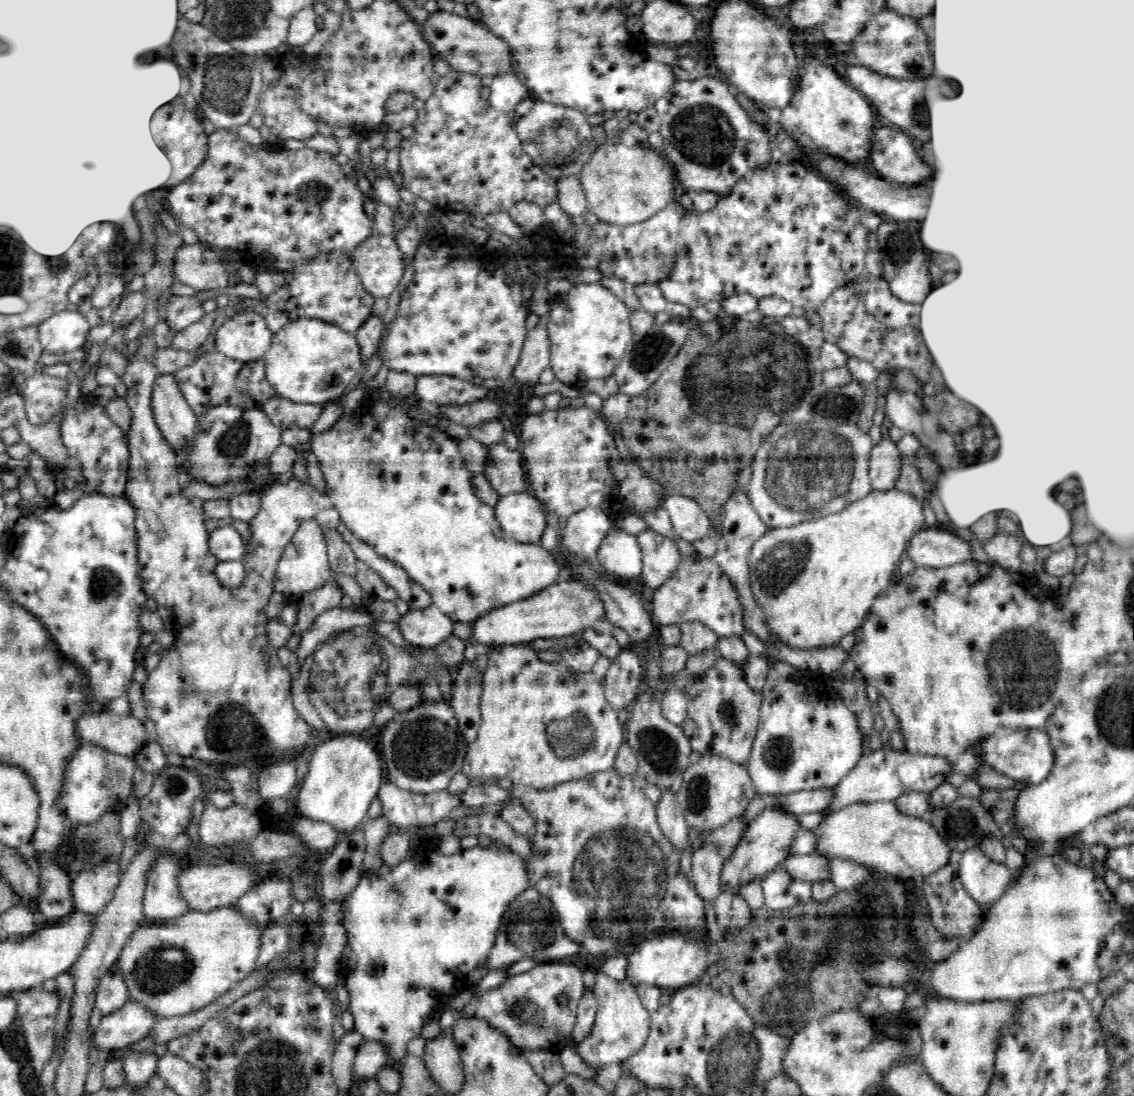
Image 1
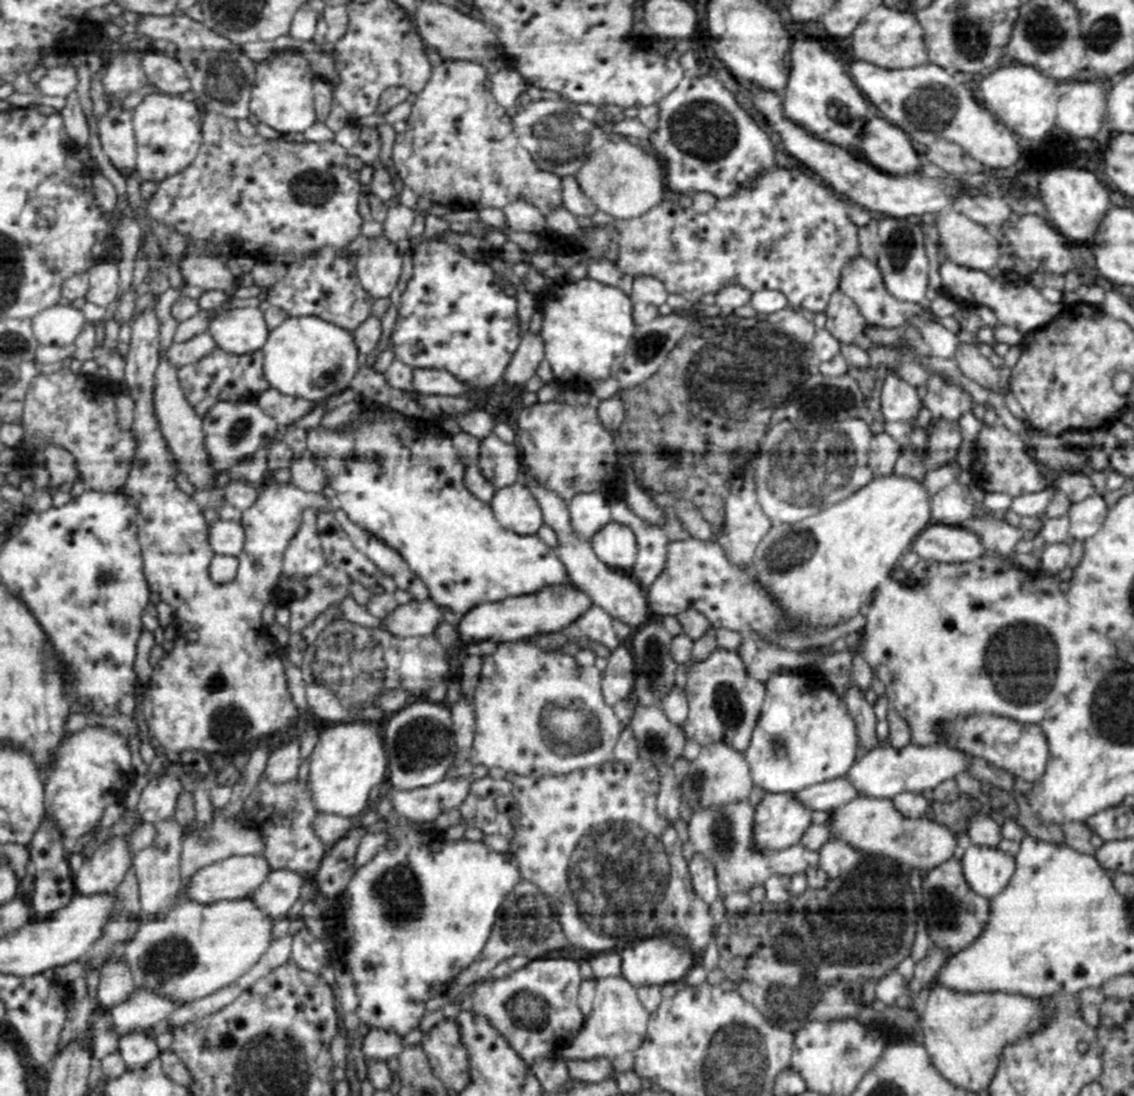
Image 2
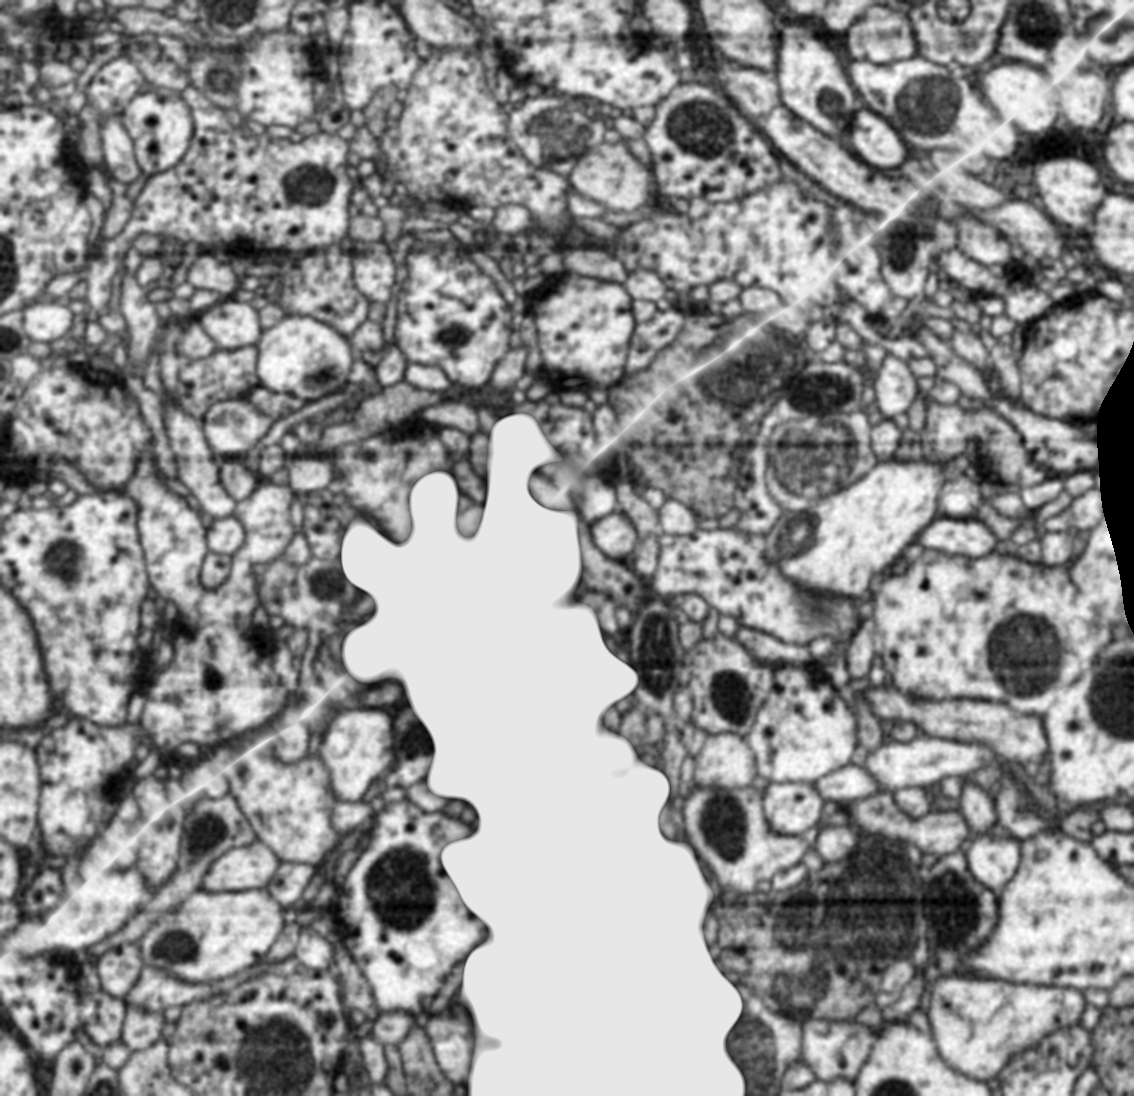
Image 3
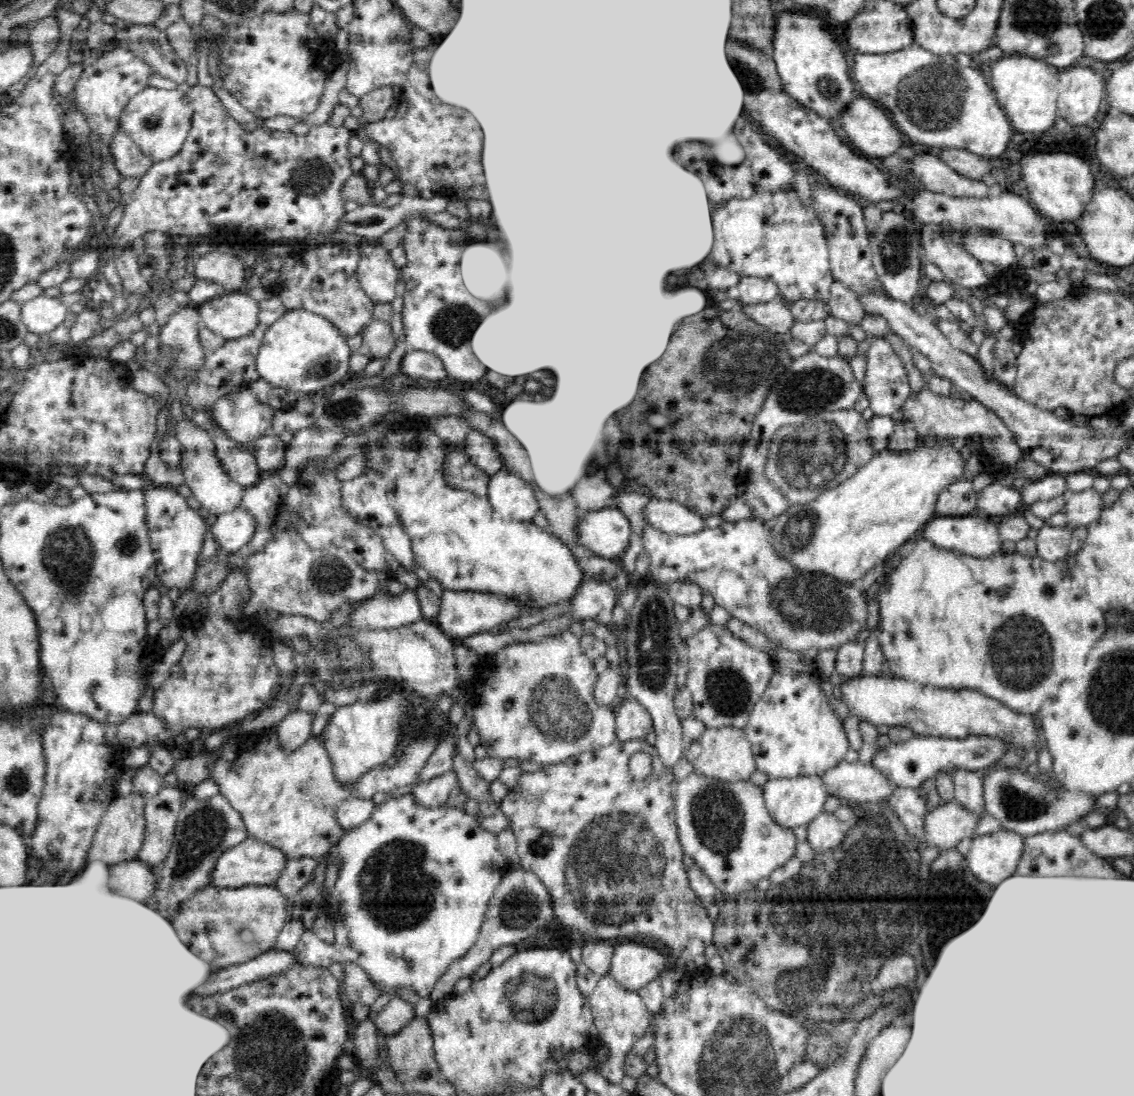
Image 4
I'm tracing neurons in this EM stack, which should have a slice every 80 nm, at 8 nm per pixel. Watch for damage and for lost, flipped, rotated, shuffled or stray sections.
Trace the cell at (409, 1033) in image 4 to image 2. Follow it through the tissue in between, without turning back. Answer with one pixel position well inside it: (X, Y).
(419, 1088)

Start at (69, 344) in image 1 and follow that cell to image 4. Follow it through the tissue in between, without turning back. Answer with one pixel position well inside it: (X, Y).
(44, 313)

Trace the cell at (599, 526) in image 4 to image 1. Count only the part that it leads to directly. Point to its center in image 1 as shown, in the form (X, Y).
(621, 554)

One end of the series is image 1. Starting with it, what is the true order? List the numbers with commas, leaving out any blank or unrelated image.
1, 2, 3, 4

